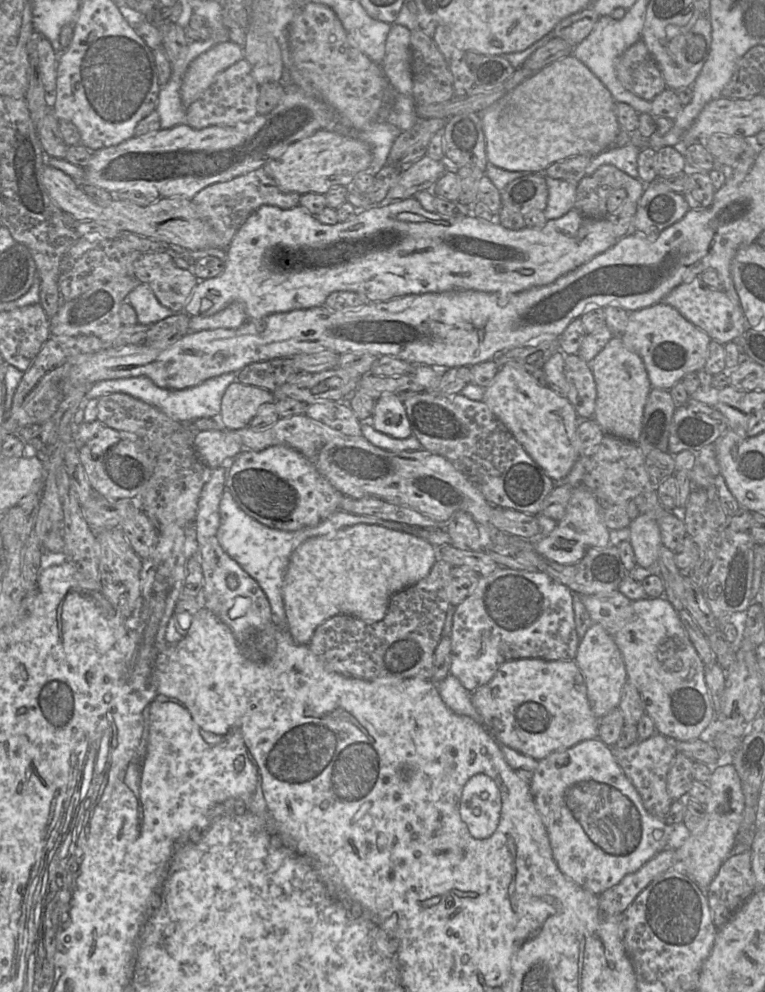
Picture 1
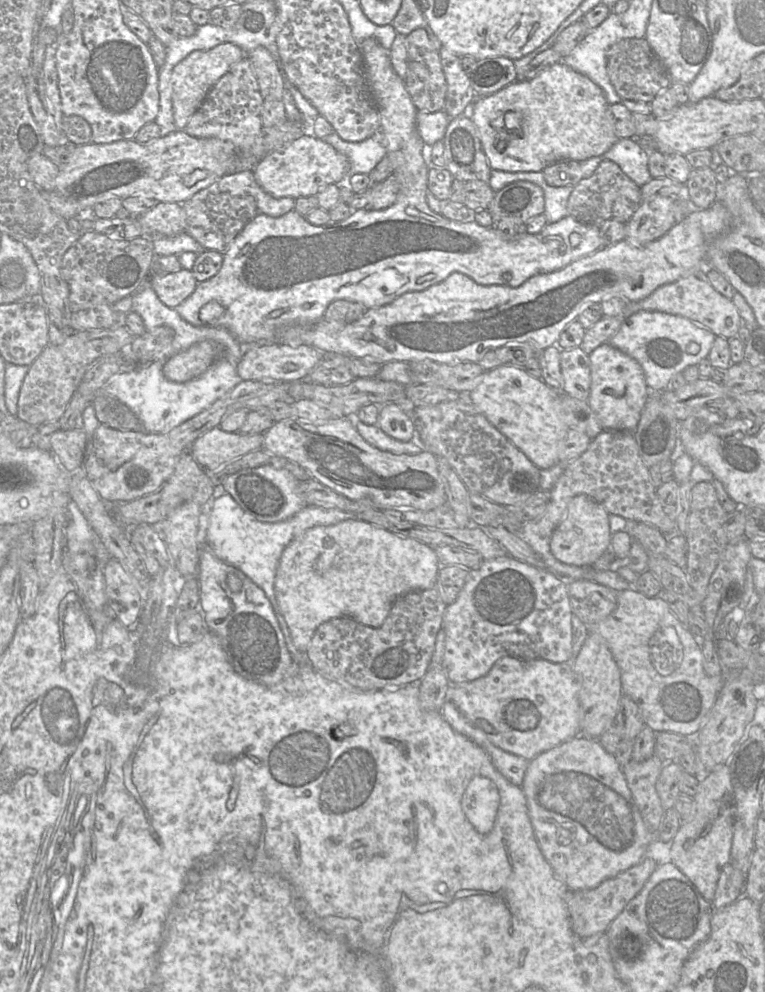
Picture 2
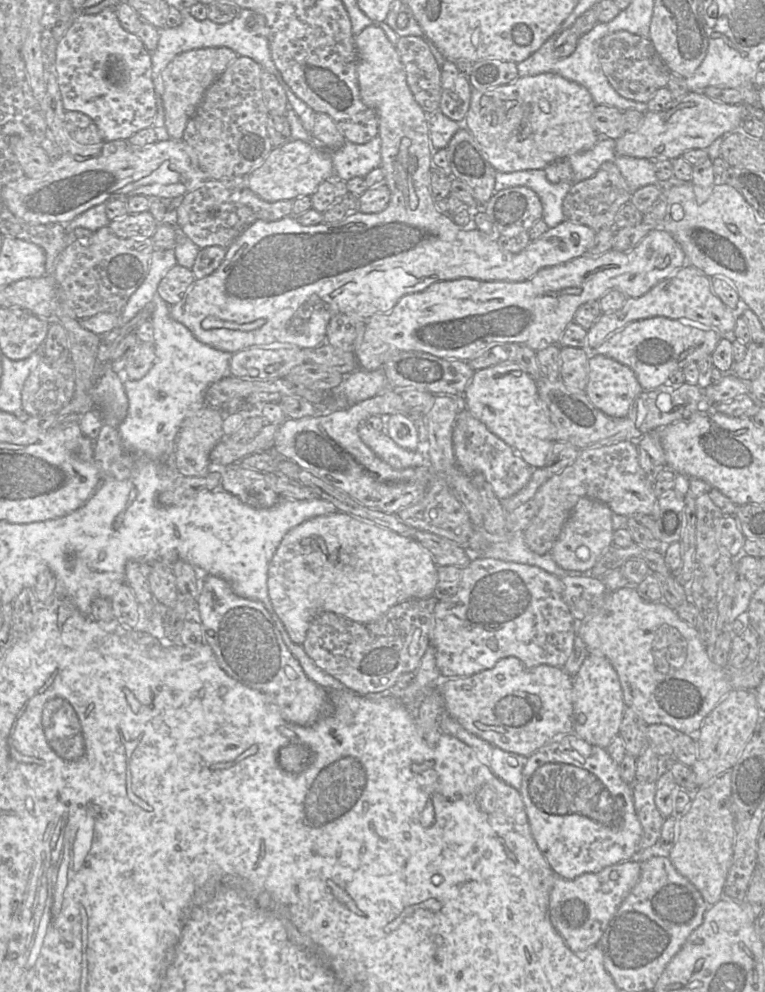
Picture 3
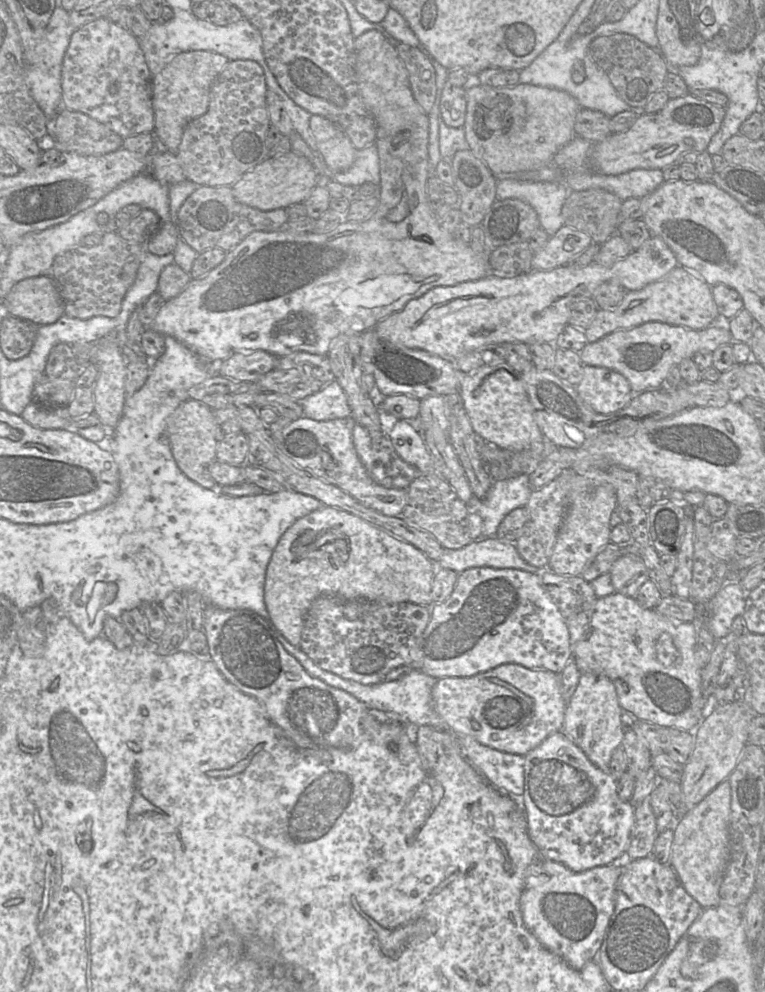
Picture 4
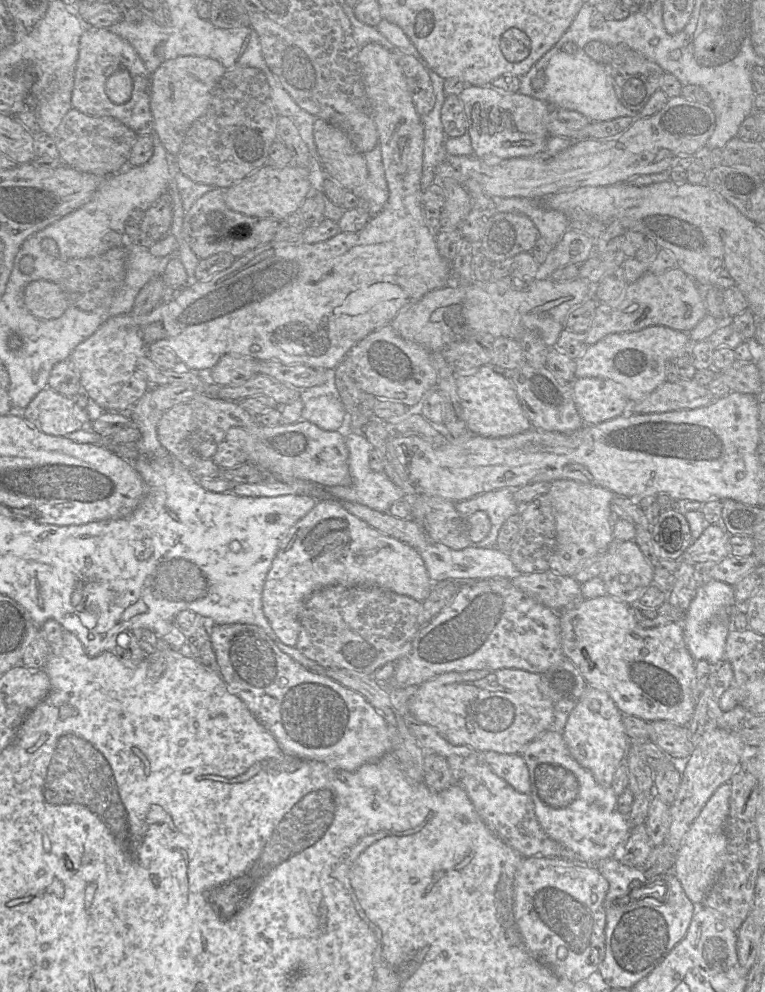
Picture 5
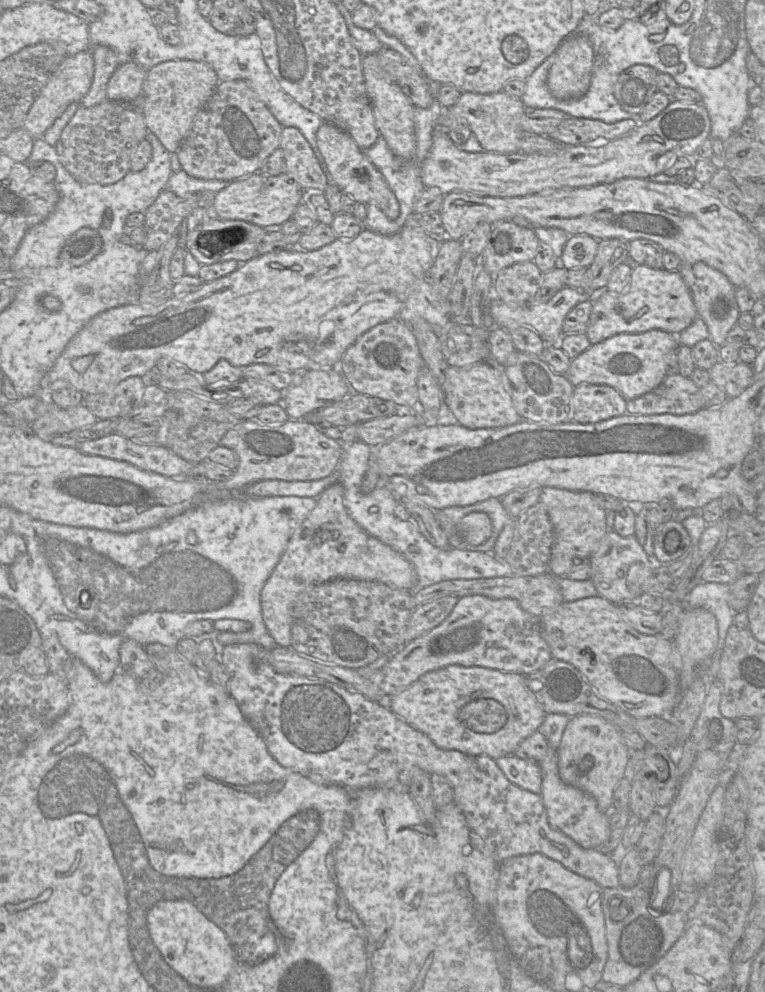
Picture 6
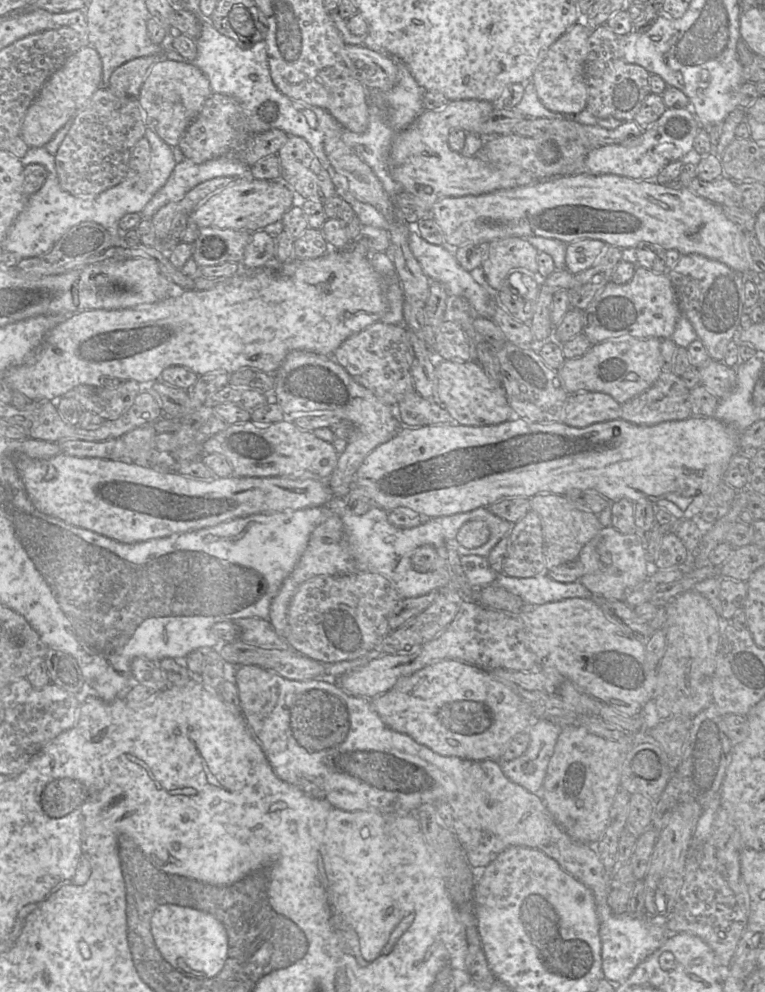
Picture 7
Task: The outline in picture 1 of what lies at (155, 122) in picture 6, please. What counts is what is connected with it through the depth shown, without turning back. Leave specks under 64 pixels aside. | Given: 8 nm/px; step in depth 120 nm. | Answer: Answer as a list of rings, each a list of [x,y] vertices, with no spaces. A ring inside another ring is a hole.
[[[231,41],[218,43],[199,55],[183,77],[180,95],[184,107],[197,100],[220,72],[242,59],[244,48]]]

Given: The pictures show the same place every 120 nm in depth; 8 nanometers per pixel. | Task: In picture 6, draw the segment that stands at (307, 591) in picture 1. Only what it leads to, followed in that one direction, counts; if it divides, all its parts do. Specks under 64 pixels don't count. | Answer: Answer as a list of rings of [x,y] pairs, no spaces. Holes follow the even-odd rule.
[[[340,483],[326,488],[317,505],[295,529],[286,550],[261,591],[262,616],[277,646],[290,647],[293,608],[297,599],[311,587],[335,579],[378,581],[397,589],[414,591],[416,573],[400,553],[364,531],[344,506]]]

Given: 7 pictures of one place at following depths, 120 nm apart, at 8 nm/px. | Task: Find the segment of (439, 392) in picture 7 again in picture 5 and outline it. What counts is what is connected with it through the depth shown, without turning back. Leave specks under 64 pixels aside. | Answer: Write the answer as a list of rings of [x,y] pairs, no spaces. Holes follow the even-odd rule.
[[[487,364],[470,373],[457,374],[456,388],[463,417],[471,434],[500,438],[520,434],[533,427],[521,406],[510,370]]]

